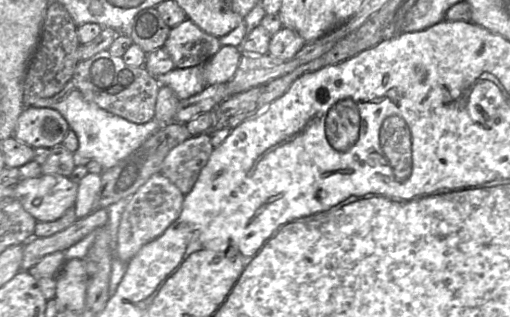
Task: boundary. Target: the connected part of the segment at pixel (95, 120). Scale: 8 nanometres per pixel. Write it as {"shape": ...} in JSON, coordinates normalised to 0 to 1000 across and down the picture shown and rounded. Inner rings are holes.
{"shape":[[[139,252],[129,262],[114,297],[100,309],[73,315],[65,328],[65,338],[112,347],[131,382],[135,404],[151,426],[155,464],[145,483],[151,505],[157,514],[188,505],[200,524],[202,536],[224,527],[251,495],[294,426],[322,394],[304,375],[282,391],[267,391],[224,363],[196,341],[186,325],[171,319]]]}

